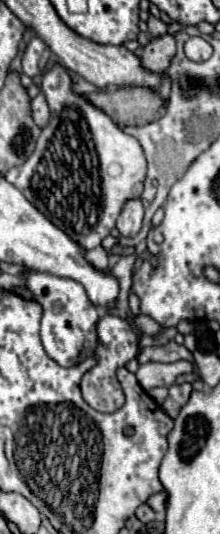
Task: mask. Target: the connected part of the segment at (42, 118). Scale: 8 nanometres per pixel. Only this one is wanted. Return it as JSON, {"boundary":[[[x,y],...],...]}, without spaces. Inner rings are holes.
{"boundary":[[[42,93],[32,99],[32,115],[40,127],[46,127],[46,123],[50,121],[50,109],[48,109],[48,103]]]}

